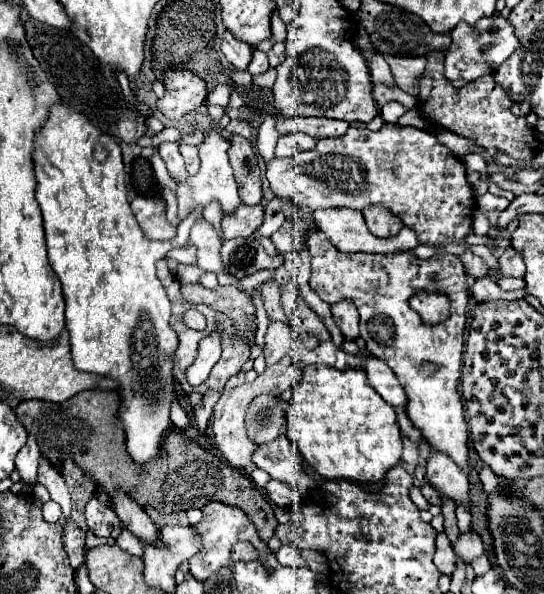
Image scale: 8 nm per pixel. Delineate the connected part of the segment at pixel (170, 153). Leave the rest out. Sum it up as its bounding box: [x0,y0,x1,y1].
[158,142,188,182]

